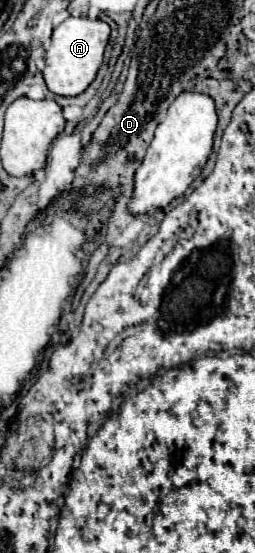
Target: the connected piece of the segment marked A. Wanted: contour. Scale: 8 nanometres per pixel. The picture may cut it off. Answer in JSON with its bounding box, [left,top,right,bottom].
[43,16,109,96]

